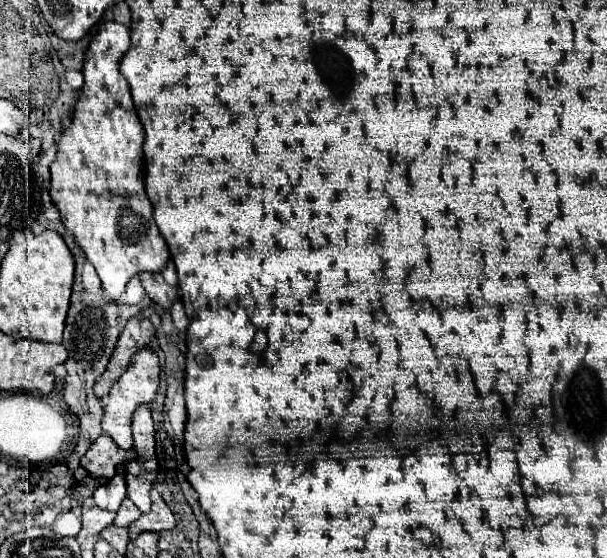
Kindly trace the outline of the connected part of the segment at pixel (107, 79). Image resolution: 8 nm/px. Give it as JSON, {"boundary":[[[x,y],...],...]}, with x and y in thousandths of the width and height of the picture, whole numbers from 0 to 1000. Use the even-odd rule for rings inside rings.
{"boundary":[[[170,39],[153,65],[135,131],[140,151],[124,183],[117,222],[104,233],[94,258],[94,283],[84,294],[84,337],[81,348],[100,380],[100,398],[133,437],[140,462],[157,477],[173,530],[193,538],[216,495],[229,487],[262,487],[278,466],[278,444],[265,423],[255,394],[252,369],[239,348],[239,283],[236,283],[236,226],[226,211],[213,151],[196,129],[196,108],[213,86],[213,50],[196,39]]]}

